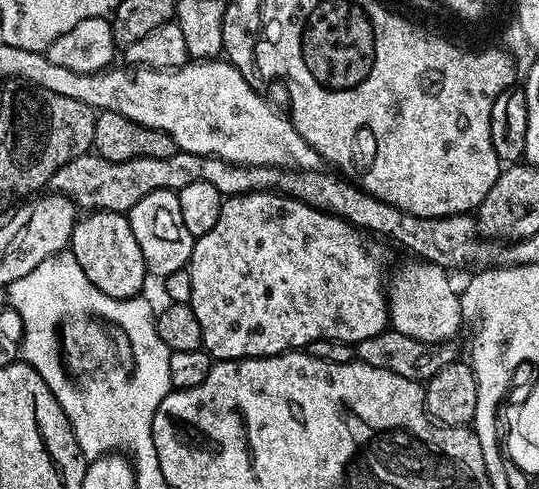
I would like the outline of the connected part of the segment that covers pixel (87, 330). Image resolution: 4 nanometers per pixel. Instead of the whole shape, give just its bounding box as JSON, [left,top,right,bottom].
[58,313,138,392]

